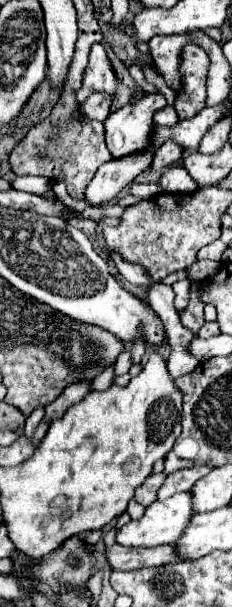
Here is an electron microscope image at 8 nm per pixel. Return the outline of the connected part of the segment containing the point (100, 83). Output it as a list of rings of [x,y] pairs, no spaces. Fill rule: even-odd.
[[[95,43],[91,47],[89,63],[85,67],[83,81],[81,81],[81,87],[75,93],[75,97],[79,103],[83,103],[89,97],[89,93],[95,93],[95,91],[105,91],[105,93],[115,95],[115,87],[117,87],[117,77],[109,65],[105,47]]]

